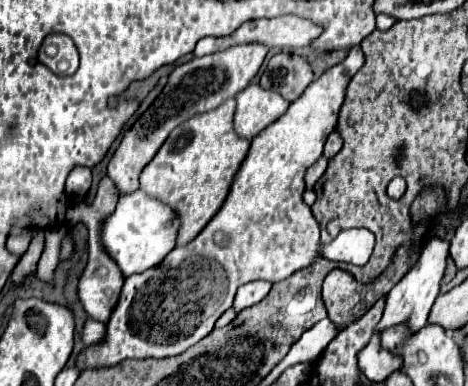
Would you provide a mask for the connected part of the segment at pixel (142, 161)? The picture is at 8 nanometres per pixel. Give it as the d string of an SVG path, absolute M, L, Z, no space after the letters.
M246 43L246 45L232 45L228 49L222 49L218 53L206 55L206 57L194 57L192 61L176 67L162 91L162 95L154 101L154 105L134 123L134 127L124 135L120 141L120 147L116 149L110 165L108 165L108 177L114 181L118 195L128 195L130 191L138 189L138 177L142 173L142 167L154 159L158 149L162 147L164 139L170 135L170 131L190 119L192 115L212 111L226 99L234 97L238 91L242 91L250 79L258 73L264 57L268 53L268 47L262 43Z

